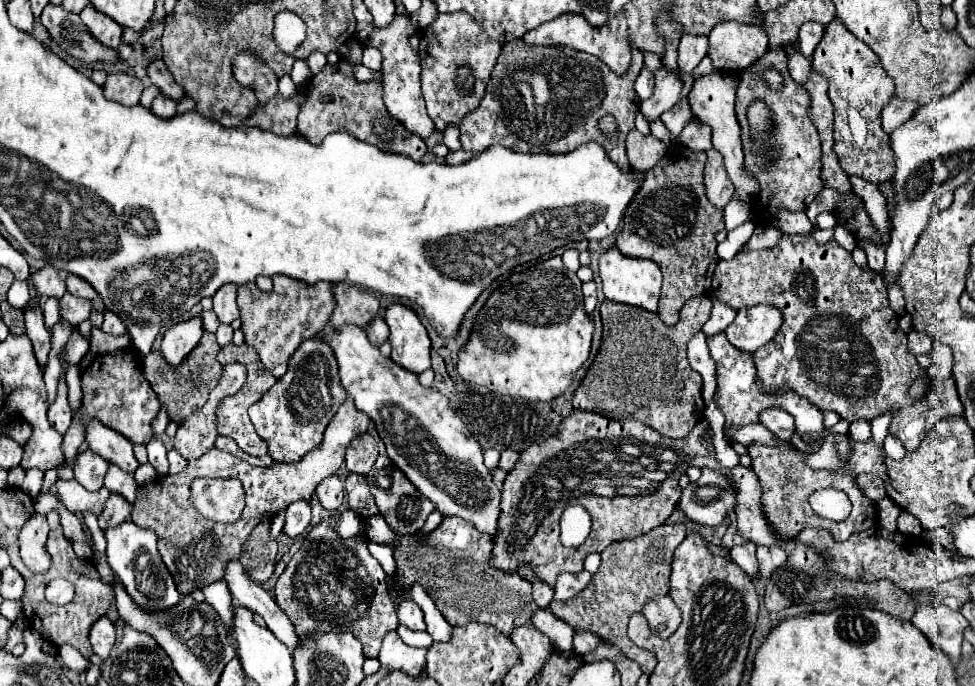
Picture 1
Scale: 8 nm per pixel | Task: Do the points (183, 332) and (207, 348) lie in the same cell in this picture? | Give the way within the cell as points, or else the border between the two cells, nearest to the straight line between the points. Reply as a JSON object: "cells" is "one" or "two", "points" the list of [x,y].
{"cells":"two","points":[[159,351],[171,368],[180,368],[181,364],[184,364],[185,360],[188,359],[189,354],[197,347],[204,332]]}

